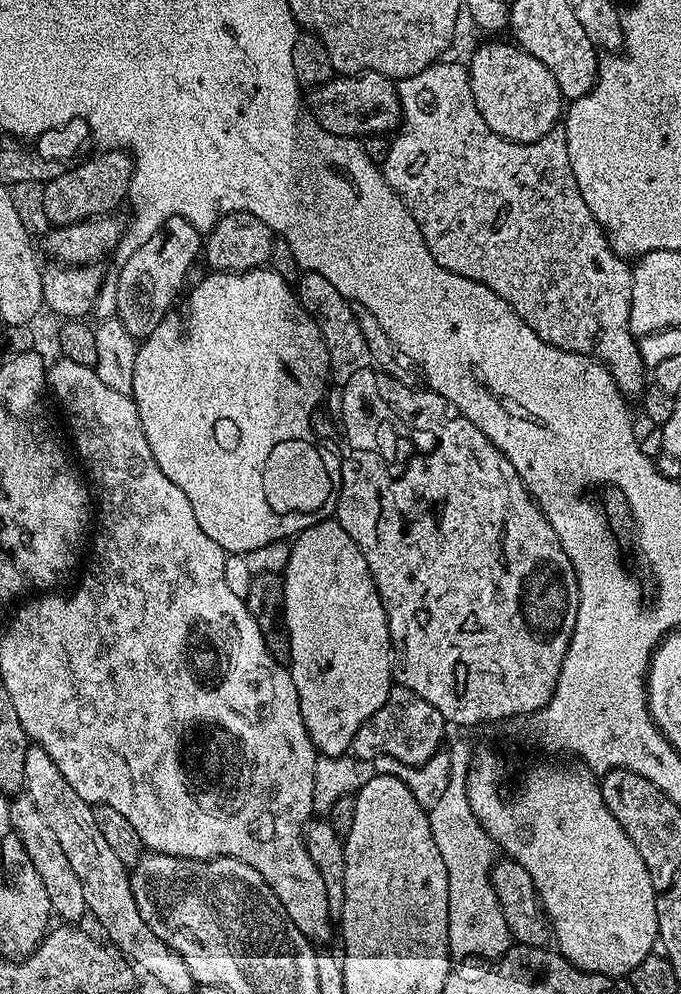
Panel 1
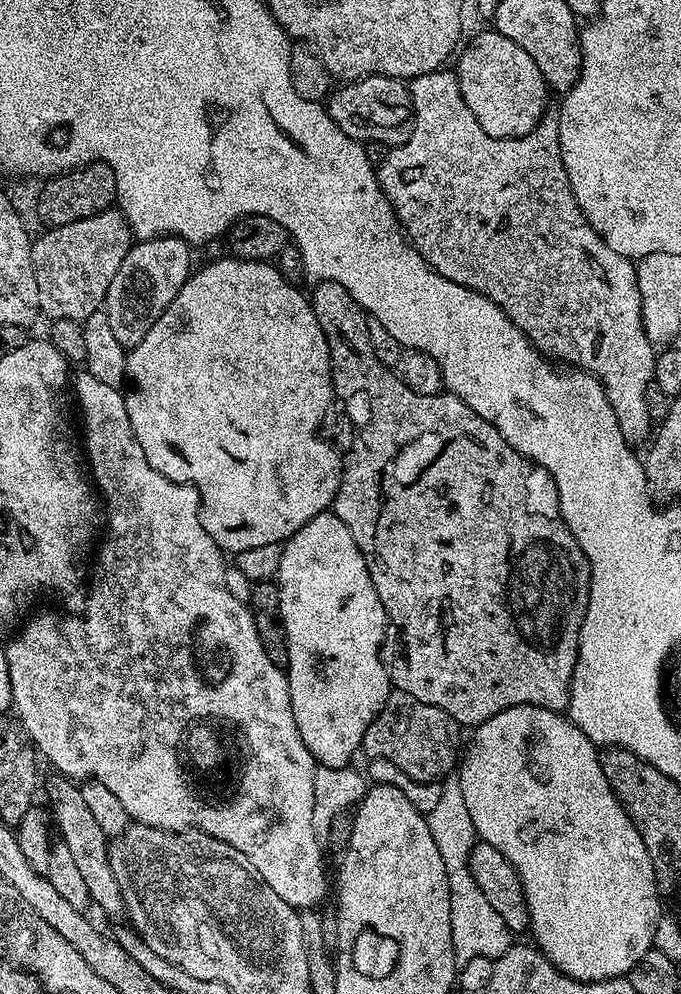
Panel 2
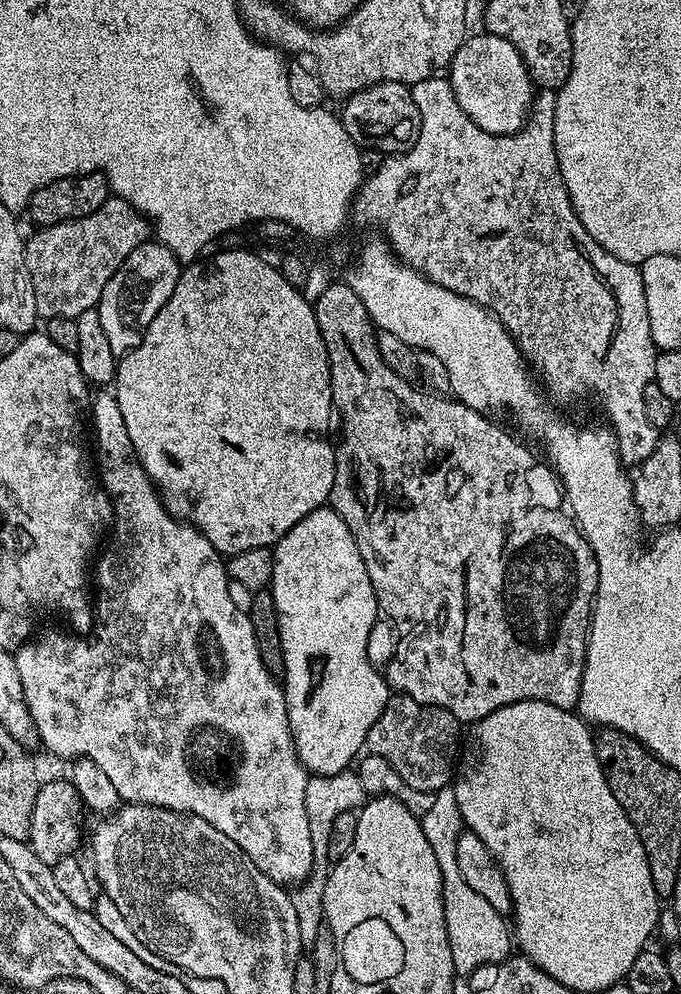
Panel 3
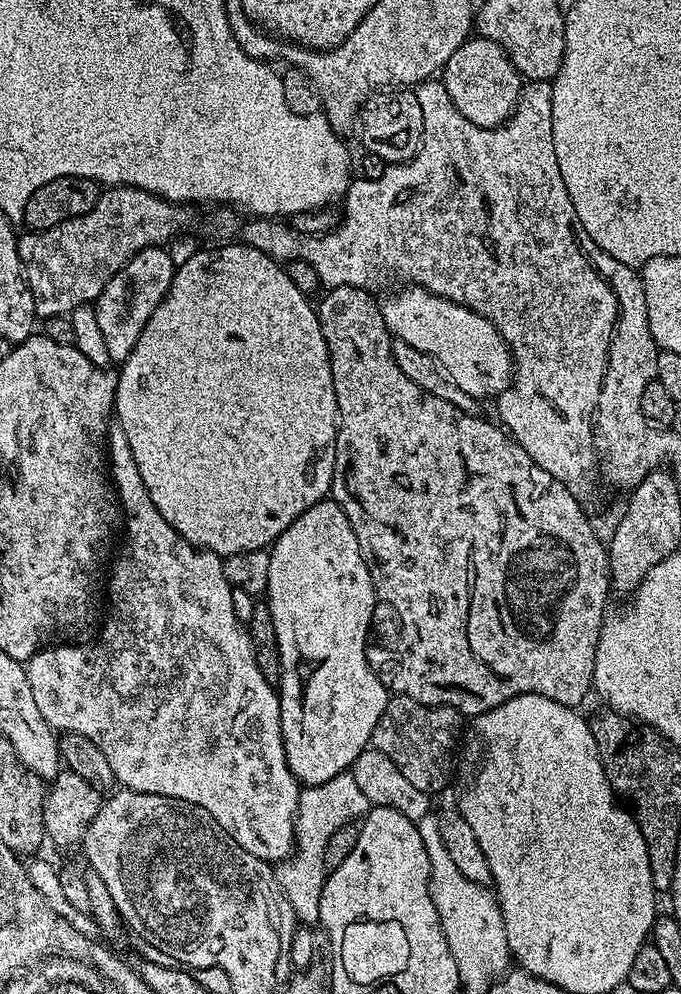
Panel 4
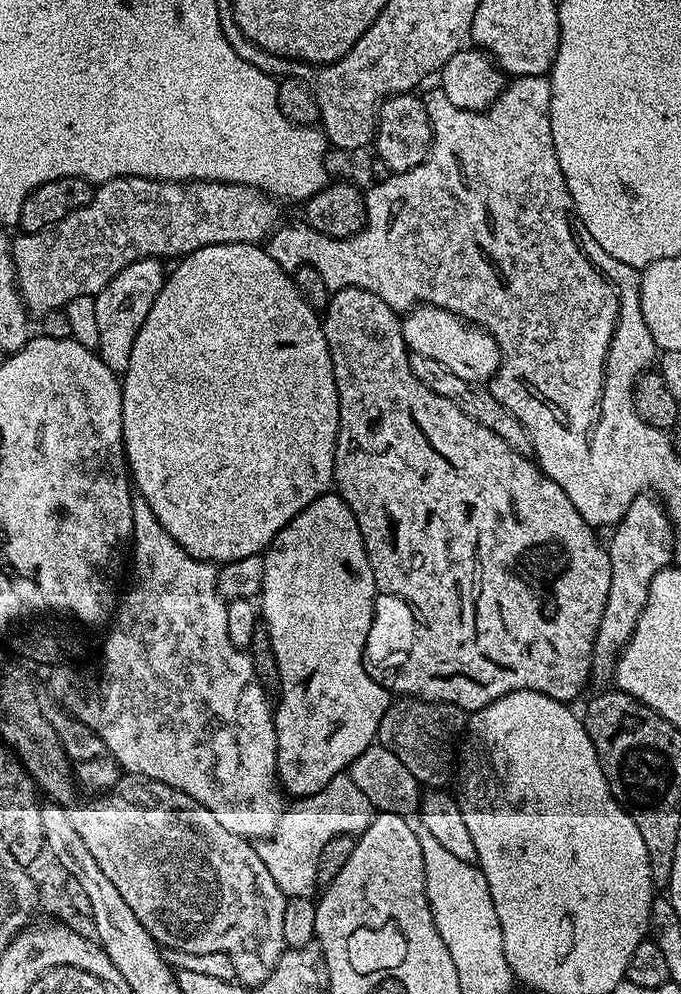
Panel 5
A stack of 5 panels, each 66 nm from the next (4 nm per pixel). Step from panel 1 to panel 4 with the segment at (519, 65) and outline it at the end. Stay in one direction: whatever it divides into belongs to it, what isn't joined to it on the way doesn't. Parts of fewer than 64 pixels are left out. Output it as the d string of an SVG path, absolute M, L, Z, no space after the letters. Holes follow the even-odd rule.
M481 36L469 37L447 59L442 69L440 81L446 86L446 92L449 94L450 100L454 102L454 106L457 106L458 112L468 121L478 125L479 128L496 128L507 123L516 110L517 98L524 85L520 73L510 62L505 51L496 42Z

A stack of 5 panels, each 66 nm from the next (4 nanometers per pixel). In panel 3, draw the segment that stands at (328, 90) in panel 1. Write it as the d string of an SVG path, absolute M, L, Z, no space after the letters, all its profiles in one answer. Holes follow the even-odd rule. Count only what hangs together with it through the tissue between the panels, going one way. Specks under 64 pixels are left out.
M387 80L356 92L347 97L343 104L344 109L339 109L338 117L344 124L346 134L350 134L350 138L354 138L361 149L377 148L385 154L399 154L407 152L414 146L414 142L418 142L420 115L418 106L414 106L409 85Z

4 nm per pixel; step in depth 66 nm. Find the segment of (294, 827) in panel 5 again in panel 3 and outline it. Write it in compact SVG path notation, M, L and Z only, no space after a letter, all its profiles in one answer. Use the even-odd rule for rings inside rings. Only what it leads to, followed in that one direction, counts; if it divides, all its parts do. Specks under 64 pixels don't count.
M352 770L329 776L312 776L304 793L306 794L306 818L310 822L310 838L314 842L314 858L317 863L312 865L312 872L291 893L291 897L295 913L298 914L301 942L305 949L311 950L317 937L318 926L325 921L324 887L328 881L329 869L323 868L323 863L320 862L327 861L327 839L330 838L330 828L334 818L338 818L343 812L351 813L353 810L363 808L366 803L366 793L362 782Z

